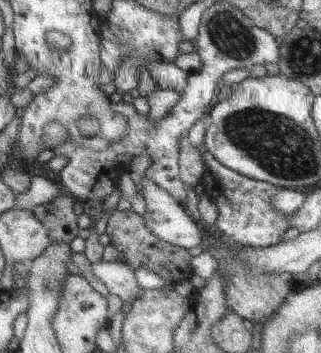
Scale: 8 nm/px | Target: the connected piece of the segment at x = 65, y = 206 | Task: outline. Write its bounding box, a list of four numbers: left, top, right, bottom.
[30,187,78,243]

